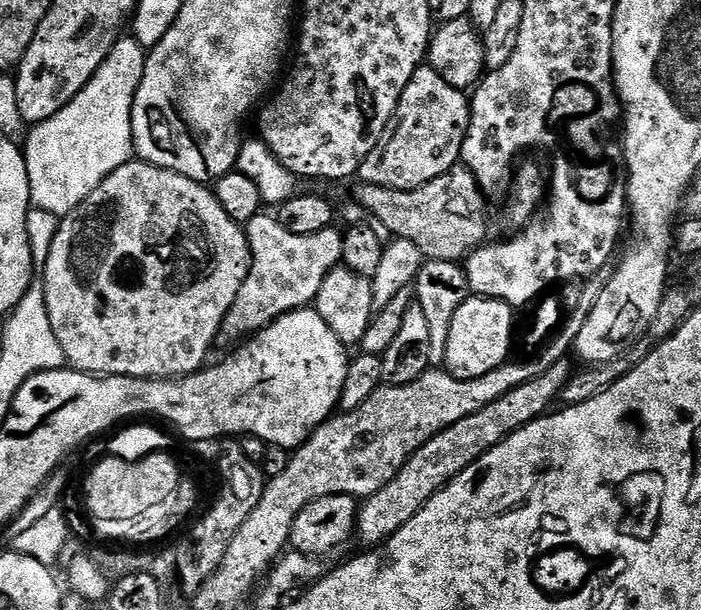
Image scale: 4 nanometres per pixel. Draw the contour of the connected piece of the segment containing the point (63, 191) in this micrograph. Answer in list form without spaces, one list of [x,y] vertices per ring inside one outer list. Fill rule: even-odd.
[[[121,35],[88,85],[58,114],[27,133],[22,151],[35,207],[63,218],[114,170],[133,159],[132,103],[142,82],[145,59],[146,49],[135,36]]]

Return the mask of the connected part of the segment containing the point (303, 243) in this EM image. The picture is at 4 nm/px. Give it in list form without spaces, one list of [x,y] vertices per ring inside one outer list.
[[[259,214],[246,224],[246,231],[252,264],[248,268],[248,277],[242,290],[238,290],[238,298],[234,298],[234,306],[230,306],[224,319],[222,336],[223,339],[228,340],[239,341],[241,338],[251,337],[261,328],[273,324],[279,316],[285,316],[287,312],[295,312],[297,308],[309,307],[315,301],[318,290],[322,290],[322,282],[326,282],[326,274],[330,274],[333,268],[341,263],[344,237],[339,227],[333,226],[309,236],[290,234],[290,230],[281,226],[275,215]]]

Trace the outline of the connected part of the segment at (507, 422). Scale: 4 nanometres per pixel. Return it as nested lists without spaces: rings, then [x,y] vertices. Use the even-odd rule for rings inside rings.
[[[567,359],[554,362],[542,374],[522,382],[522,386],[514,386],[514,390],[502,394],[502,398],[462,418],[462,422],[454,422],[450,427],[443,428],[437,436],[431,436],[426,443],[420,445],[416,453],[402,466],[402,470],[394,474],[396,484],[392,484],[392,488],[382,486],[382,490],[368,497],[372,504],[364,500],[359,505],[355,530],[359,543],[364,545],[368,540],[372,540],[376,546],[383,544],[388,539],[384,532],[393,536],[395,532],[392,528],[398,530],[406,526],[406,522],[414,518],[416,511],[426,502],[430,502],[430,498],[434,498],[434,494],[447,486],[455,476],[462,474],[466,466],[473,464],[482,454],[486,454],[494,445],[501,444],[506,437],[531,420],[538,420],[545,415],[553,407],[552,400],[554,404],[562,386],[566,386],[573,374],[573,365],[568,363]]]

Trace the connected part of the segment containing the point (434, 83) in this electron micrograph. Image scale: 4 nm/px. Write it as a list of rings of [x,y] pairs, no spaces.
[[[421,66],[410,78],[386,130],[378,137],[372,153],[362,162],[358,173],[359,179],[366,184],[386,186],[406,190],[417,188],[461,163],[462,142],[468,133],[468,123],[472,117],[470,100],[461,89],[450,86],[442,74],[435,72],[431,66]]]

